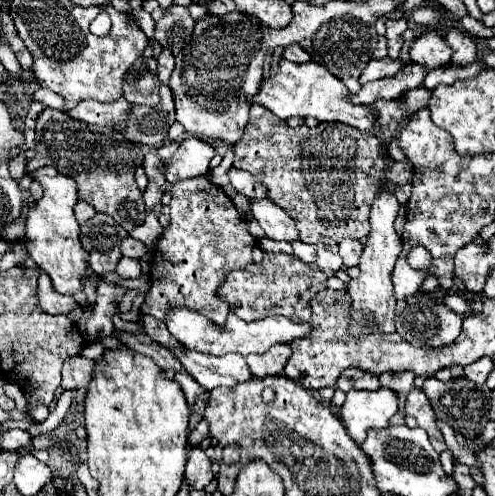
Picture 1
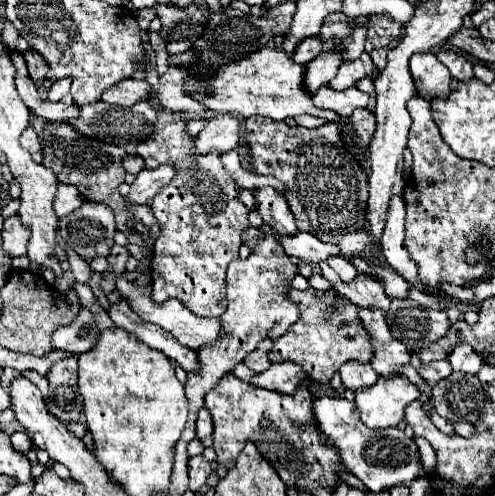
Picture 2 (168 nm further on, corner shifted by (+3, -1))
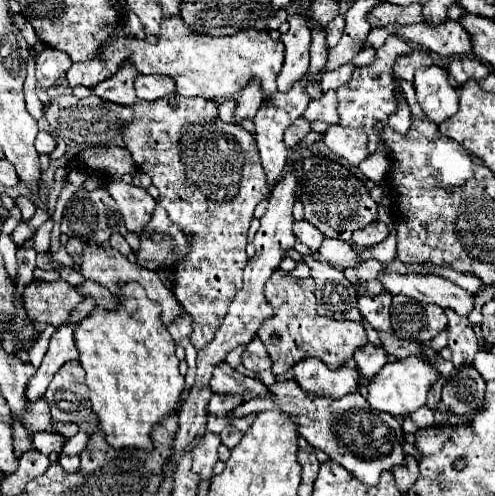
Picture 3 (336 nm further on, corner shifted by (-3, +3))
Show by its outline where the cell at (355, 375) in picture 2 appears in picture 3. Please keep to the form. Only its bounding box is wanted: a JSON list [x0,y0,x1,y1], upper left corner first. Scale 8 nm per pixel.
[354,342,388,378]

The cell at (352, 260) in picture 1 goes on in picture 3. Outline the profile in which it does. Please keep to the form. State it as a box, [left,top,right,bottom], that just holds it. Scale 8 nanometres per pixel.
[352,220,390,248]

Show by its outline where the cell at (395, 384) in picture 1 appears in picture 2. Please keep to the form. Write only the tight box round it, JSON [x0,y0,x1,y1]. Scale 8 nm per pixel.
[360,308,410,378]

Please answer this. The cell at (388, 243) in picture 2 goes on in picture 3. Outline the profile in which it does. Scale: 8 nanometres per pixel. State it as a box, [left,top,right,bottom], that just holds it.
[444,310,478,366]

